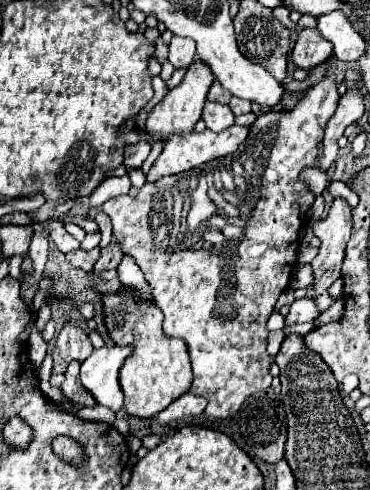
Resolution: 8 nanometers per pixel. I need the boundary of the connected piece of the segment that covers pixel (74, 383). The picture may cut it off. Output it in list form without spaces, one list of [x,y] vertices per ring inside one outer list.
[[[72,361],[66,369],[66,379],[62,383],[62,393],[74,401],[74,403],[82,403],[84,407],[92,407],[96,405],[96,399],[84,389],[84,385],[80,383],[80,363],[78,361]]]

